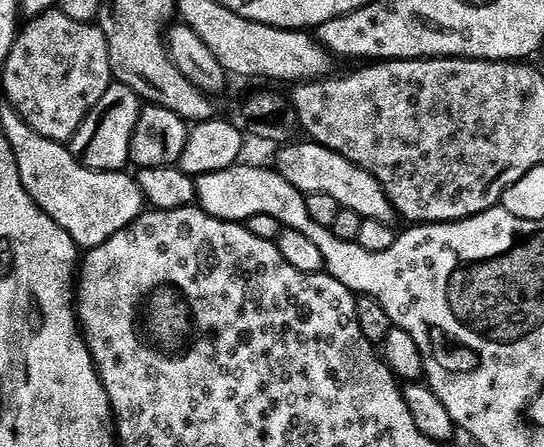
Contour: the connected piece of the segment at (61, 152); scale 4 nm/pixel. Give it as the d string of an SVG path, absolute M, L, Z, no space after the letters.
M6 118L2 129L13 148L21 184L37 204L44 207L47 215L73 238L77 247L94 246L139 217L136 202L140 194L129 175L87 168L60 144L61 141L42 140L14 118Z

